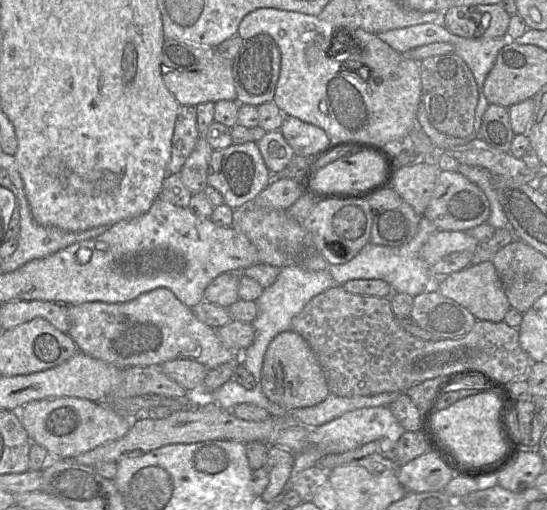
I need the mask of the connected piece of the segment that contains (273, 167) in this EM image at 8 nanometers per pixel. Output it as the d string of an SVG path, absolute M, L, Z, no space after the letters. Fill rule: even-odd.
M279 130L266 132L257 146L271 174L282 171L294 156L293 149Z

